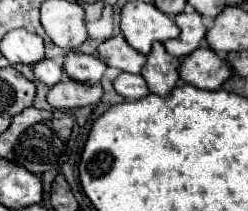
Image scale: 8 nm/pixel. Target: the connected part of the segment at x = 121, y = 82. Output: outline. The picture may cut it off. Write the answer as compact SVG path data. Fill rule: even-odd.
M119 73L117 79L113 81L113 87L121 97L125 97L129 101L141 99L149 93L145 79L141 75L133 75L133 73Z

